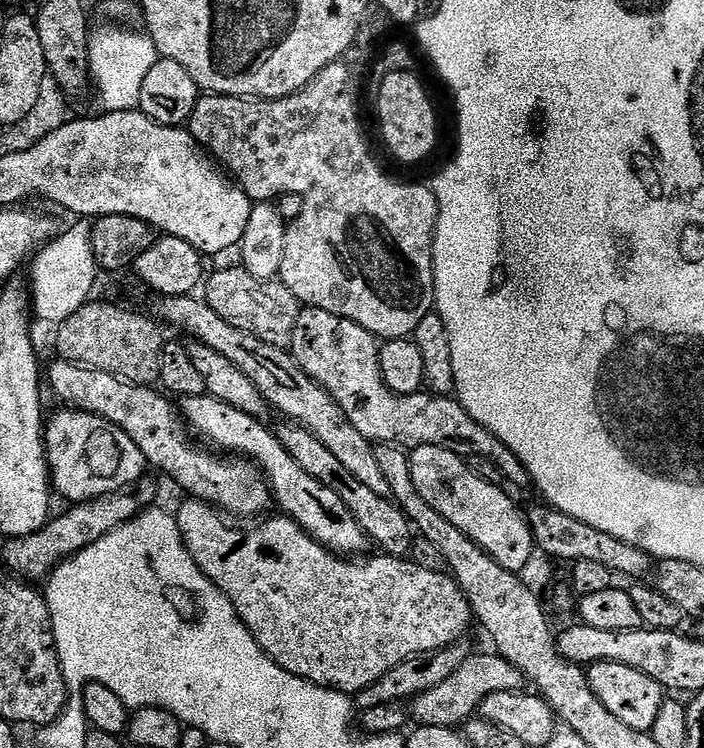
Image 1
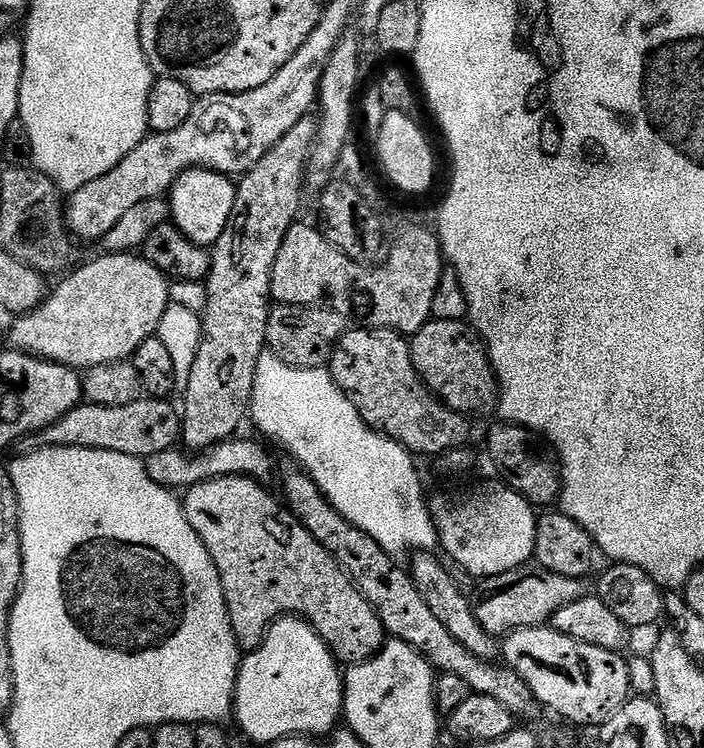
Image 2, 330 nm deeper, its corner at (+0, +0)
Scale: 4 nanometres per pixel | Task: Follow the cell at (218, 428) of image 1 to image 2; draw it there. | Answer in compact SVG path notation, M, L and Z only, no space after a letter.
M141 398L126 406L102 406L82 402L48 428L25 436L22 441L23 451L30 453L37 448L97 448L147 458L150 454L177 447L181 439L181 413L177 405L175 408L168 403L172 402L164 398Z

